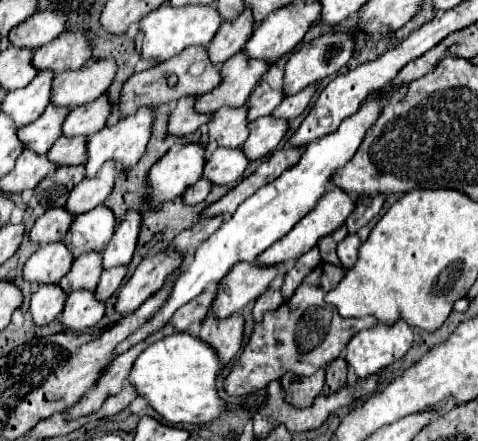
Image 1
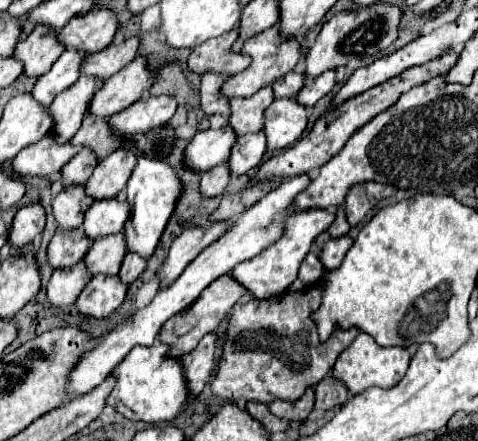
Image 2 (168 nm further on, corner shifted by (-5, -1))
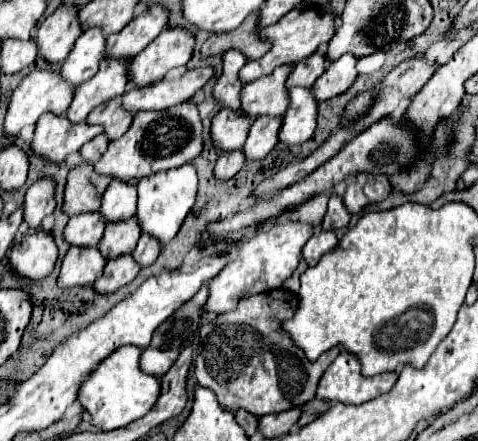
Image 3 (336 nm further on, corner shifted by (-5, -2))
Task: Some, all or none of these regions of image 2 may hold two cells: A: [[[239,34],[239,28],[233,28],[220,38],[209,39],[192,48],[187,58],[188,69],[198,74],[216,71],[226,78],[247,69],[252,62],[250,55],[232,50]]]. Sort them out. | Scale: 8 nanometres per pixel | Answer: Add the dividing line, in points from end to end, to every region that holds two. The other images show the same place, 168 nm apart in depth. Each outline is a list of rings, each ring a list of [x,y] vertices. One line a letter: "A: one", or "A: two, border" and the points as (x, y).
A: one

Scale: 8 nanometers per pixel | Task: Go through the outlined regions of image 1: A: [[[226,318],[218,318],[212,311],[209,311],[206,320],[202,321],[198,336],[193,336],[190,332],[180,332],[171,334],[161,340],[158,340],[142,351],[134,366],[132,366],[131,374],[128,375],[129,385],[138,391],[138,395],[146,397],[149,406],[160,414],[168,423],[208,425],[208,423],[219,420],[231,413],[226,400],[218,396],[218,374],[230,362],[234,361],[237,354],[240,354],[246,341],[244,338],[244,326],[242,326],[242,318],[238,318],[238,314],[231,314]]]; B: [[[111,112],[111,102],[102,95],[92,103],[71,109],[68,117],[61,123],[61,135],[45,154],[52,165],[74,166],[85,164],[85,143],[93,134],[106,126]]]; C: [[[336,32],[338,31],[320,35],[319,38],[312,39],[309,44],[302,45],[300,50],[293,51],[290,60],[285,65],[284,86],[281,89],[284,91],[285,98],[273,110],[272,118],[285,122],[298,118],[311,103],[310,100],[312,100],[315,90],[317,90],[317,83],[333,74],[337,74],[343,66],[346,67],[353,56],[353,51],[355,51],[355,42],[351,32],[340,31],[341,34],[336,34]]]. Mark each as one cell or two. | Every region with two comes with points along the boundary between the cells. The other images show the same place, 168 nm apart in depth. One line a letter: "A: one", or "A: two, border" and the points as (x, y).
A: two, border (197, 336), (207, 341), (215, 349), (223, 366)
B: two, border (60, 135), (66, 137), (83, 136), (86, 139)
C: two, border (316, 84), (311, 83), (295, 93), (285, 96)

